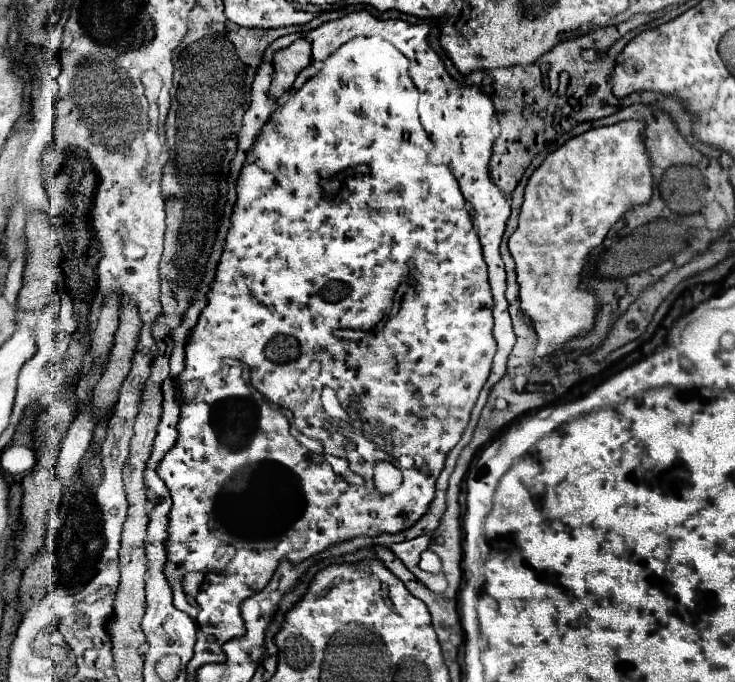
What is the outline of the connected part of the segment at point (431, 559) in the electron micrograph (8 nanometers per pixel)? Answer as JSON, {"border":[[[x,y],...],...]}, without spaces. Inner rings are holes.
{"border":[[[430,550],[422,552],[422,558],[420,558],[420,564],[418,566],[422,570],[426,570],[426,572],[442,572],[442,564],[440,564],[438,556],[434,552],[430,552]]]}

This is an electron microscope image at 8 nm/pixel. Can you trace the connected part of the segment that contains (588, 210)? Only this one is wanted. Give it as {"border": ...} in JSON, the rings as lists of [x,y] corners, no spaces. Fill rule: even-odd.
{"border":[[[626,120],[614,126],[584,132],[578,138],[568,140],[556,152],[552,152],[528,180],[520,212],[520,224],[518,230],[510,236],[508,246],[516,260],[522,310],[534,320],[534,328],[538,334],[534,366],[548,361],[556,350],[566,344],[566,340],[578,336],[584,330],[590,330],[594,324],[598,300],[592,292],[580,286],[580,274],[586,264],[590,248],[602,244],[608,230],[616,224],[616,220],[622,218],[626,210],[648,202],[652,196],[652,174],[648,154],[640,140],[642,130],[644,130],[642,122]]]}

